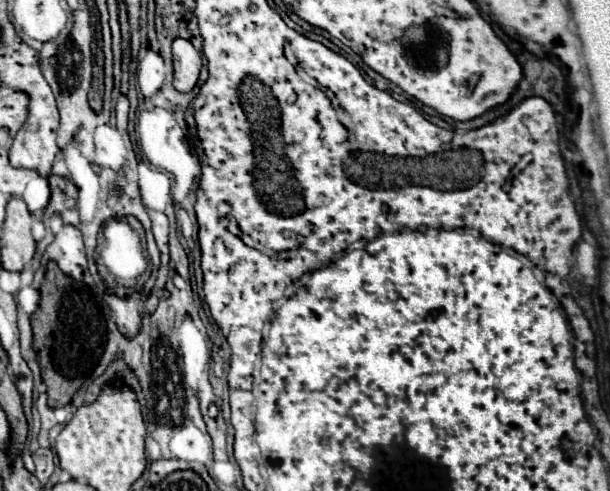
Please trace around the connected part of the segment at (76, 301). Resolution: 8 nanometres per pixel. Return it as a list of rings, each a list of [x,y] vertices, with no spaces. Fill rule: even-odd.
[[[48,261],[46,277],[40,287],[40,305],[32,315],[32,325],[34,325],[34,349],[38,353],[42,379],[48,387],[50,399],[48,405],[64,407],[72,401],[72,395],[80,389],[82,381],[92,375],[94,367],[98,365],[106,349],[104,313],[96,297],[92,295],[90,287],[84,287],[84,283],[76,283],[76,279],[68,279],[68,275],[64,275],[56,267],[56,263]]]

